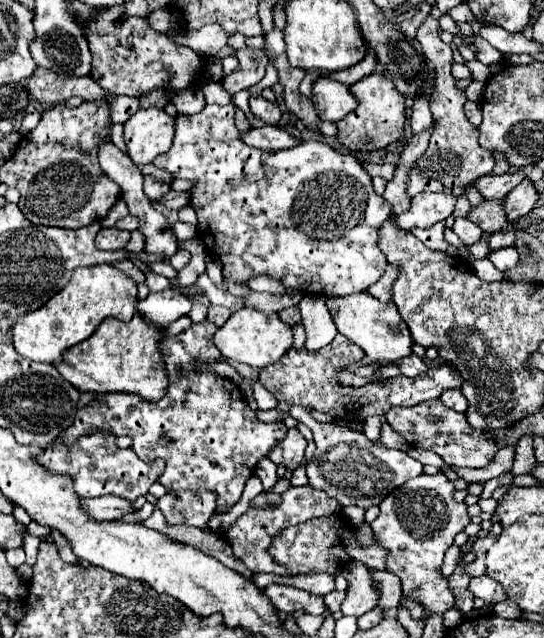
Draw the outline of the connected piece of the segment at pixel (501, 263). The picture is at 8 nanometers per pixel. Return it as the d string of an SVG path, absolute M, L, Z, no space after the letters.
M505 247L499 251L493 251L489 255L489 261L499 269L499 271L509 271L517 265L517 251L515 247Z

